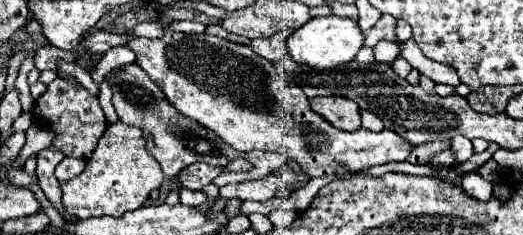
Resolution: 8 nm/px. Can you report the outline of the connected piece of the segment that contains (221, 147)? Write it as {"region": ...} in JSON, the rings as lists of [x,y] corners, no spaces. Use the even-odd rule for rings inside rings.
{"region":[[[138,64],[122,66],[122,72],[110,84],[112,84],[112,92],[114,92],[112,104],[116,108],[120,122],[124,122],[128,126],[136,126],[142,130],[144,140],[146,140],[146,150],[158,160],[158,164],[164,172],[162,190],[168,192],[165,200],[168,204],[180,203],[179,190],[177,190],[178,187],[173,178],[182,168],[186,168],[192,162],[226,166],[234,158],[244,158],[252,164],[252,180],[256,180],[256,178],[262,178],[262,176],[278,170],[286,160],[282,154],[274,154],[274,152],[238,152],[238,150],[230,148],[220,136],[216,136],[214,132],[210,132],[208,128],[198,124],[196,120],[190,120],[184,114],[180,114],[166,100],[160,86],[154,80],[150,80],[150,76],[146,76],[146,72]]]}

